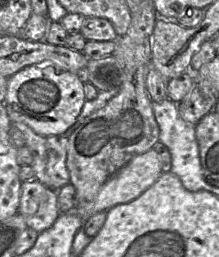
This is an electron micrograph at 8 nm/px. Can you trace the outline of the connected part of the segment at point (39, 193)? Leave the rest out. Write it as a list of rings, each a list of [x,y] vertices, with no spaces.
[[[37,179],[22,182],[18,213],[23,216],[28,228],[40,233],[53,225],[61,213],[57,191],[45,186]]]

